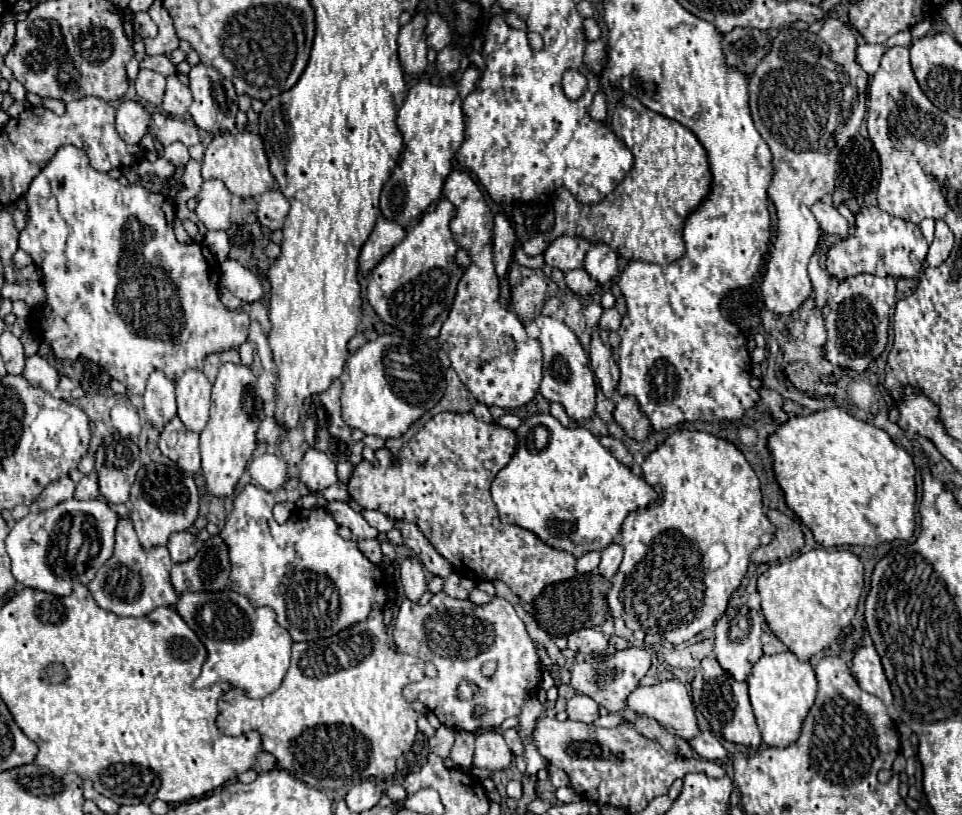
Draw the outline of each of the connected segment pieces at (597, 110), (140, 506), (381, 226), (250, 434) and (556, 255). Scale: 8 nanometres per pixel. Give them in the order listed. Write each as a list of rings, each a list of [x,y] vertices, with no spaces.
[[[601,90],[595,94],[595,100],[593,100],[591,108],[589,108],[589,114],[591,114],[593,120],[599,120],[599,122],[605,120],[605,116],[607,116],[607,98],[605,98],[605,94]]]
[[[147,464],[137,472],[137,480],[131,486],[131,522],[143,548],[165,546],[167,538],[175,532],[189,530],[197,518],[199,496],[193,478],[175,466]]]
[[[379,216],[373,232],[359,254],[359,274],[369,274],[401,240],[405,238],[405,230],[391,220]]]
[[[223,364],[213,384],[211,416],[201,432],[201,472],[205,476],[207,490],[213,496],[225,498],[235,492],[235,486],[257,446],[257,428],[261,424],[261,416],[263,402],[257,394],[257,376],[243,364]]]
[[[561,236],[547,248],[545,264],[559,268],[561,272],[583,268],[583,258],[589,248],[591,244],[581,237]]]

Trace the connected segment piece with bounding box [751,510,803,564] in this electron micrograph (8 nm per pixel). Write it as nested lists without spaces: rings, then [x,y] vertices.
[[[769,510],[767,518],[777,528],[777,534],[769,546],[761,546],[759,550],[753,552],[751,560],[755,564],[775,562],[775,560],[783,562],[783,560],[789,560],[791,556],[795,556],[803,548],[801,524],[795,518],[789,518],[779,510]]]

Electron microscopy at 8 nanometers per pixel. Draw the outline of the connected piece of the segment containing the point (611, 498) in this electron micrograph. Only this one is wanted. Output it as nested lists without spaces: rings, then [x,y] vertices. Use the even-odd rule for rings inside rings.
[[[535,414],[527,418],[515,434],[517,450],[511,462],[501,468],[491,482],[491,496],[503,524],[525,528],[551,548],[569,552],[575,558],[581,558],[591,550],[605,550],[619,534],[629,512],[657,500],[657,492],[643,478],[635,476],[627,466],[617,462],[587,428],[563,428],[551,414]]]

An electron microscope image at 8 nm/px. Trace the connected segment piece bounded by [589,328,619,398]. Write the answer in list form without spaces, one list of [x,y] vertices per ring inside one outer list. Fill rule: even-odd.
[[[595,328],[591,334],[589,358],[591,358],[591,368],[593,368],[595,376],[599,378],[599,384],[603,388],[605,396],[611,398],[615,392],[615,386],[617,386],[617,380],[619,380],[619,366],[613,360],[609,346],[603,344],[603,340],[599,336],[599,328]]]

